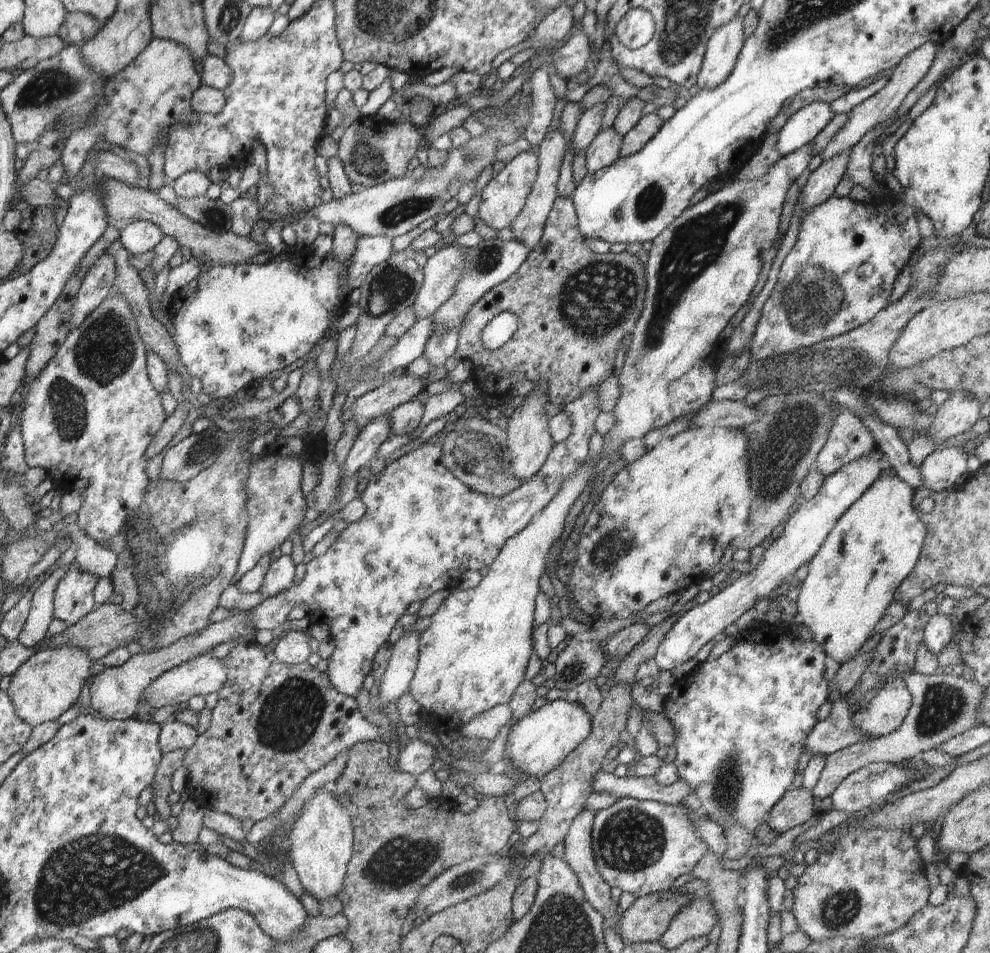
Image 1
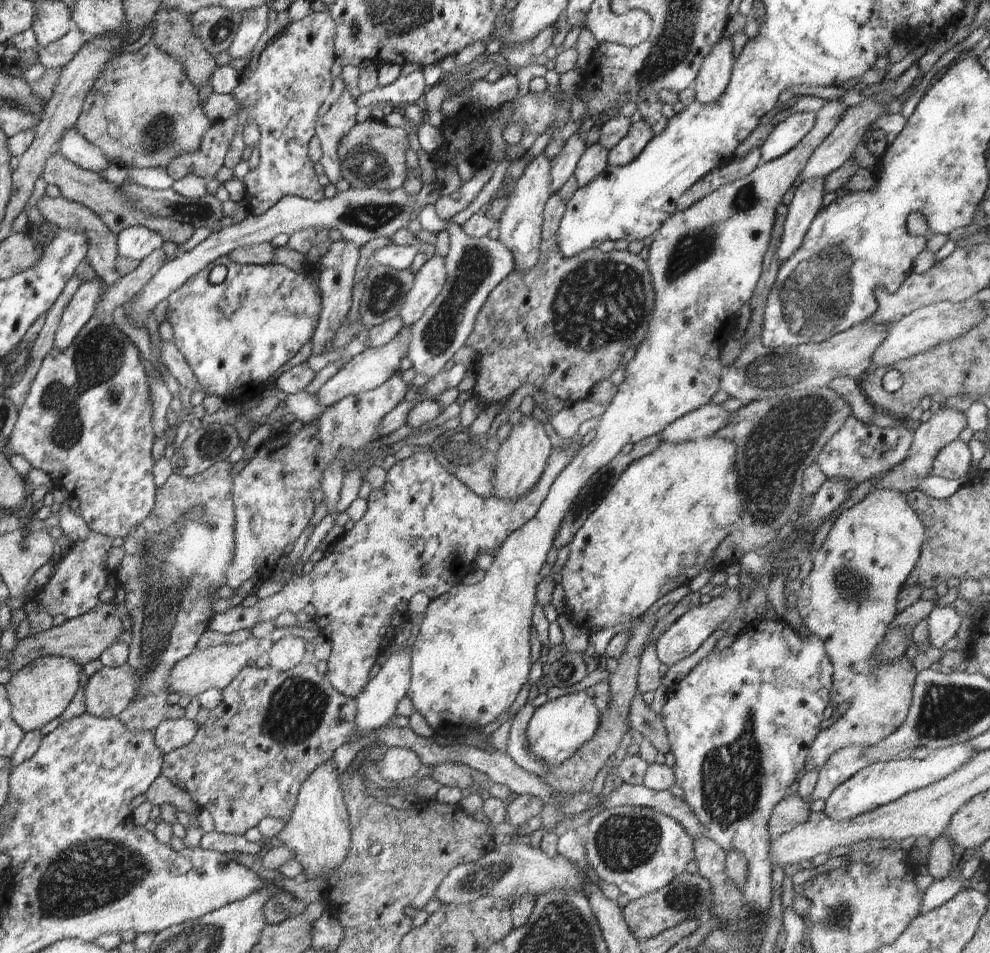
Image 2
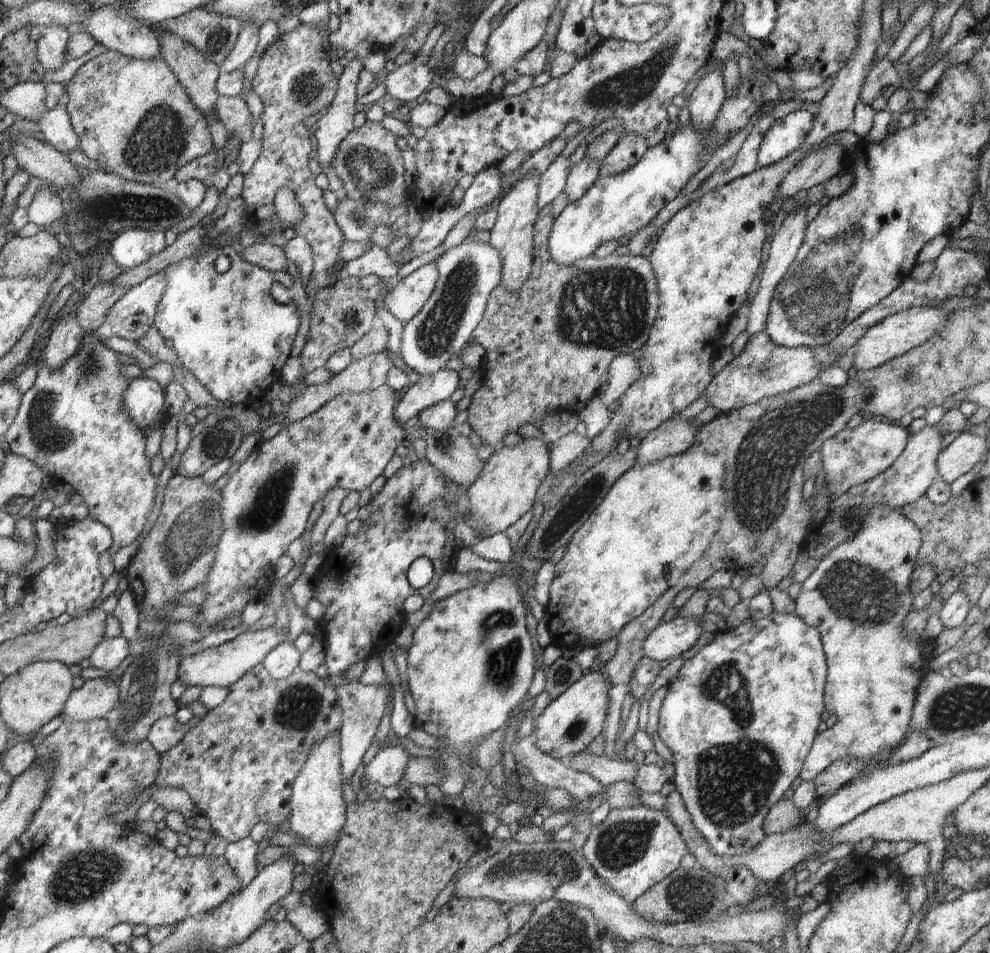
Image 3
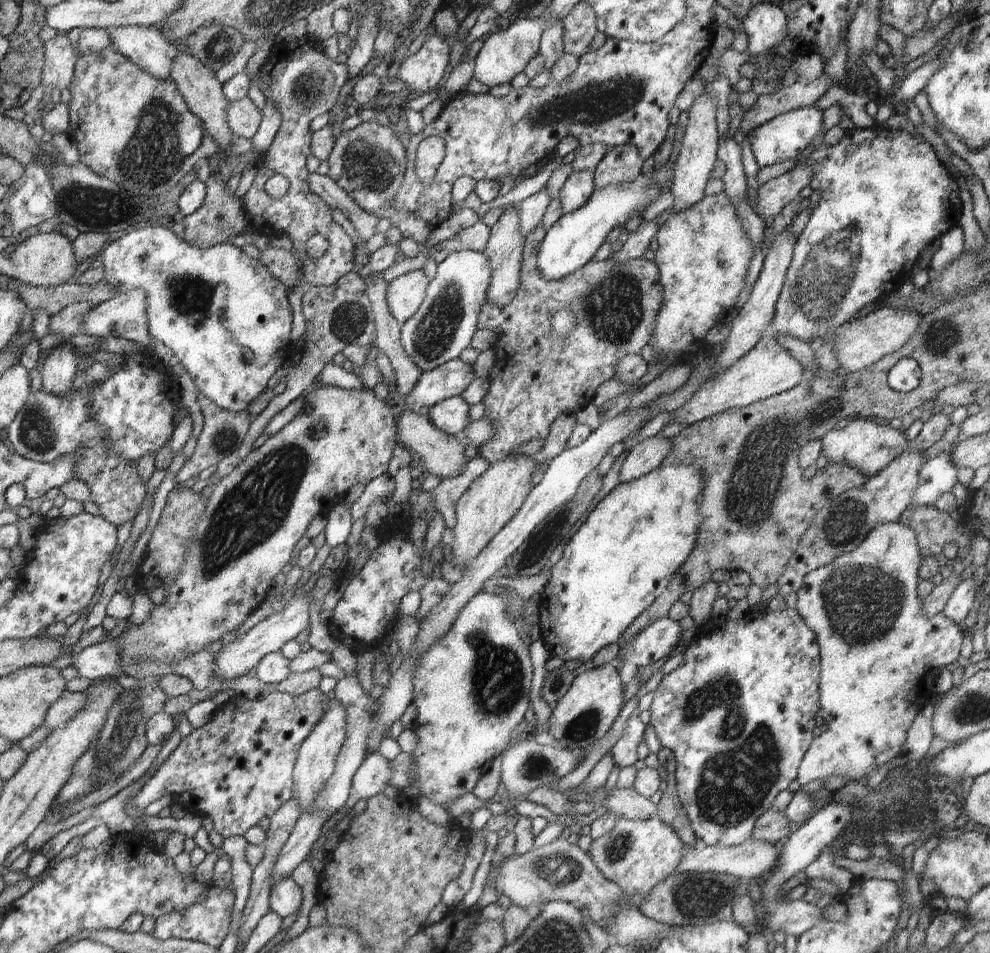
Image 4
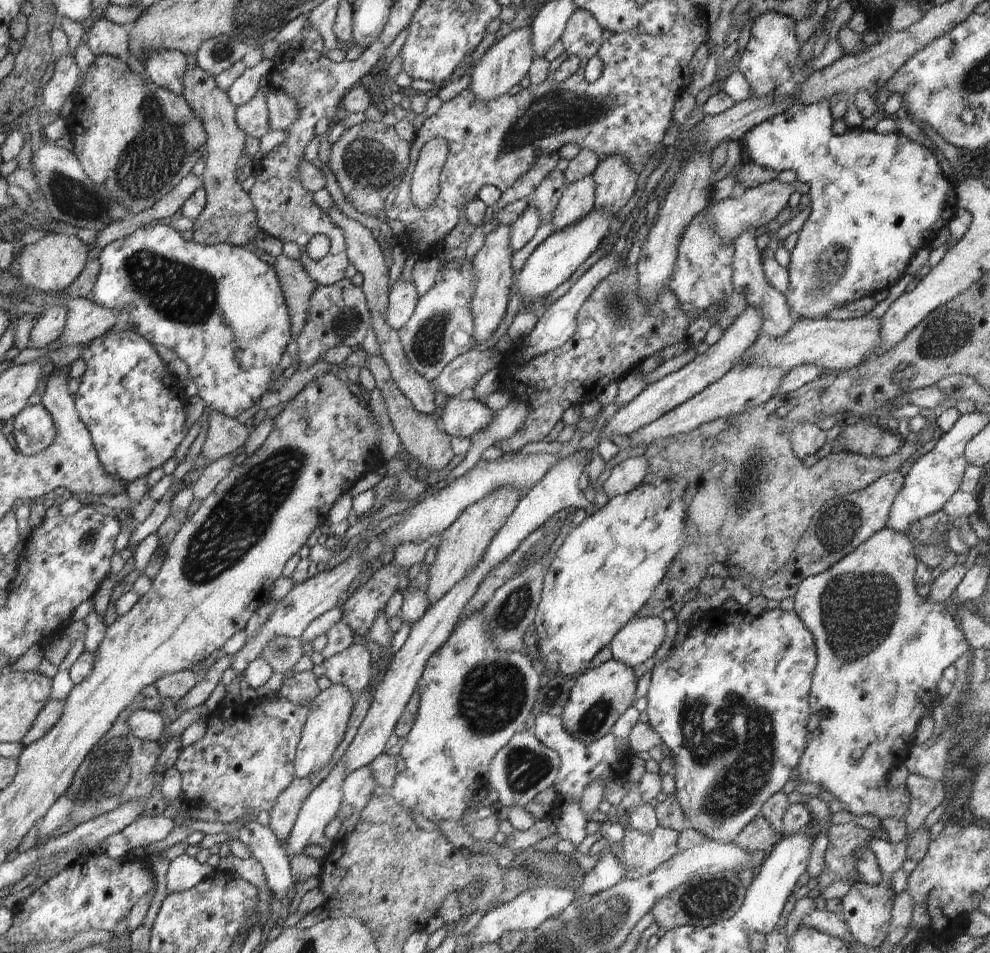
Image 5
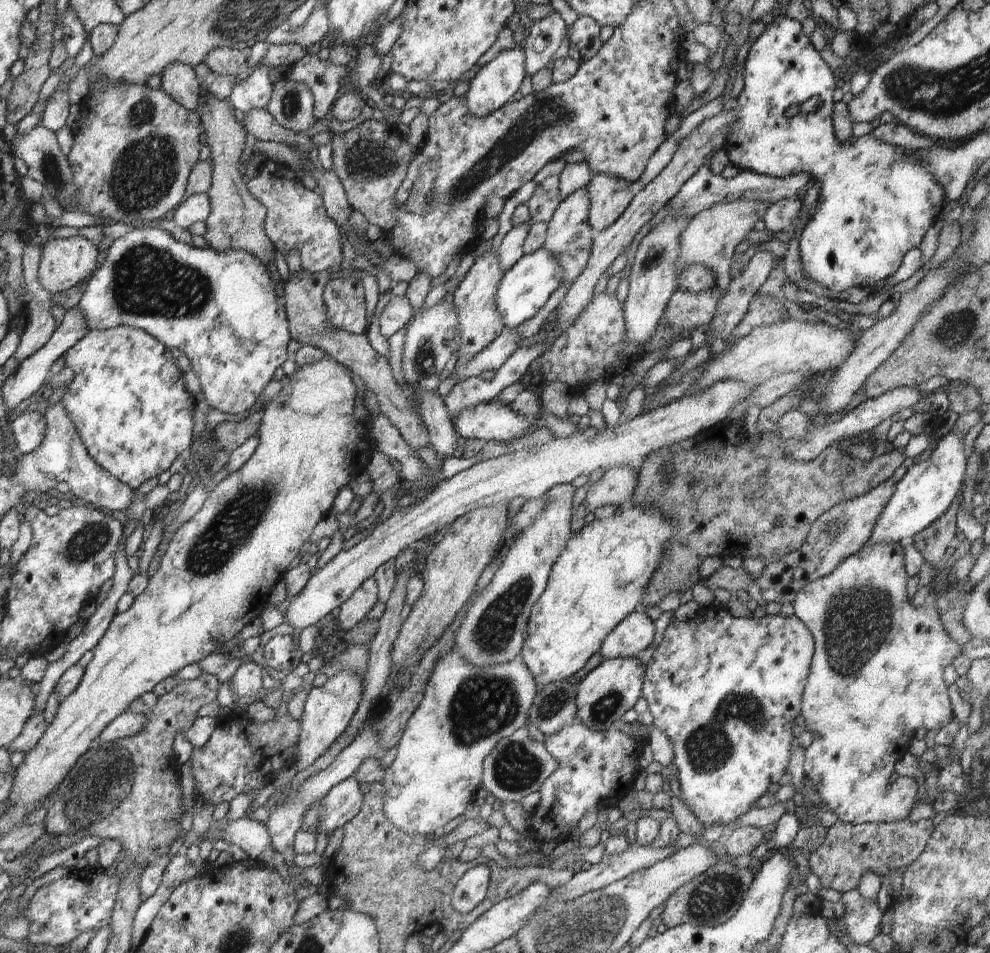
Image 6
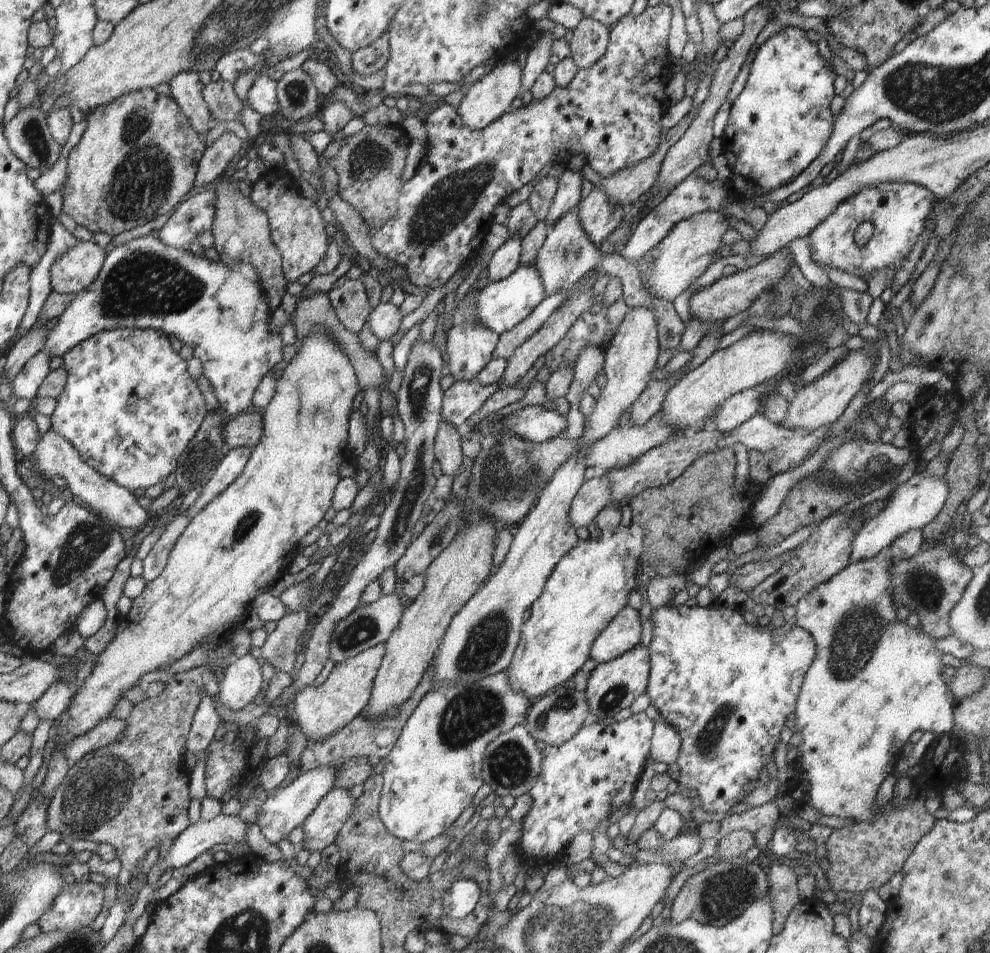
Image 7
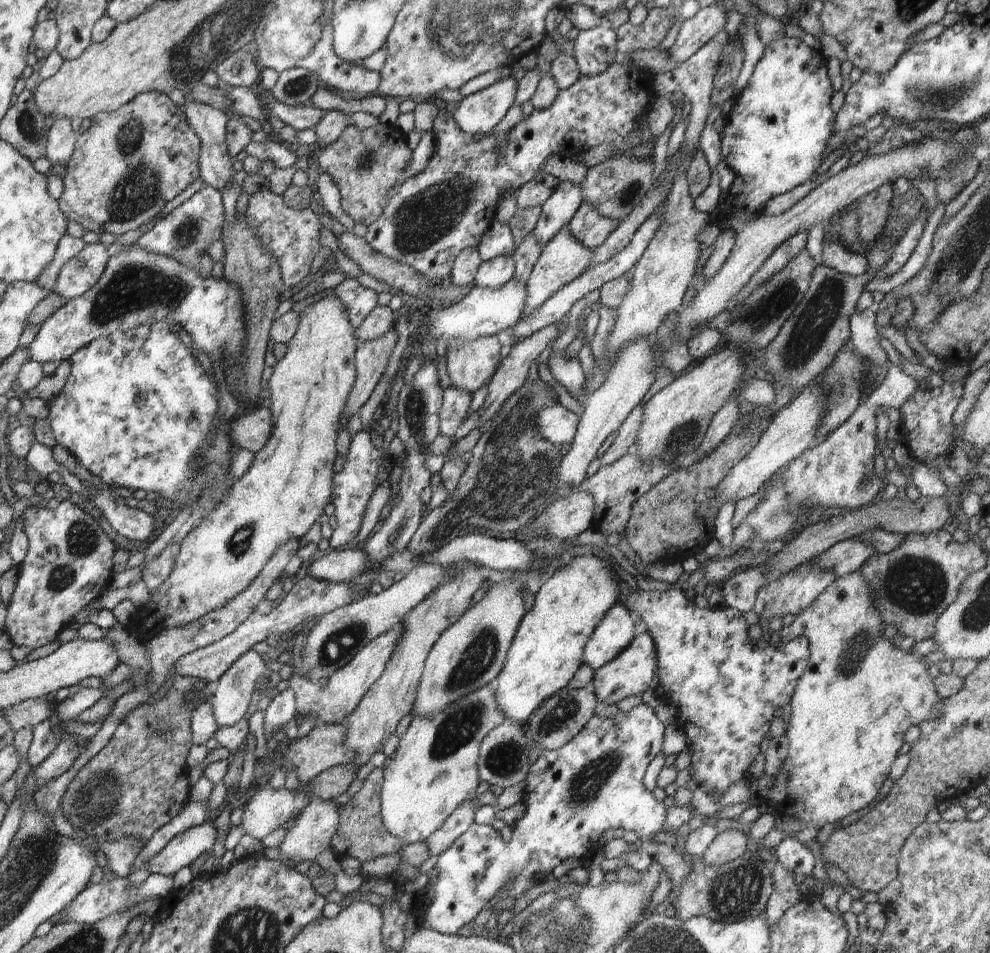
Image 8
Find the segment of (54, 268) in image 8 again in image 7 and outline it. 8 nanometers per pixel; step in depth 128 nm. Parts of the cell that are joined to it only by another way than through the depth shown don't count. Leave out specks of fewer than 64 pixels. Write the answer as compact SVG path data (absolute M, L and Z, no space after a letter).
M54 217L50 220L50 238L46 244L46 252L41 256L39 263L34 270L29 273L29 305L20 322L18 328L18 340L24 336L36 324L38 318L41 316L41 308L50 292L52 292L52 285L50 284L50 268L56 262L56 258L60 258L62 254L66 254L72 246L78 244L71 232L68 232L60 222Z

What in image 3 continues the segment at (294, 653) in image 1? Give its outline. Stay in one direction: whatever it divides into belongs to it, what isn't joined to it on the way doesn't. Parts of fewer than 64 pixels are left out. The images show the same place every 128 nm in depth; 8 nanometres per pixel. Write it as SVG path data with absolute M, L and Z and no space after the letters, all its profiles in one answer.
M282 642L263 661L264 674L268 674L273 680L289 678L294 670L299 667L300 657L301 654L293 643Z

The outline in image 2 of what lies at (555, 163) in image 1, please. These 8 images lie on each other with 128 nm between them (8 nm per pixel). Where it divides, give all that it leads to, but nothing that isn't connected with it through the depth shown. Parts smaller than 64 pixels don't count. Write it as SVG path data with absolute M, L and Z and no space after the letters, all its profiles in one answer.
M543 151L535 157L528 165L522 174L522 178L514 184L512 196L508 198L508 204L500 216L498 221L498 240L512 252L514 256L514 264L516 270L520 272L528 272L530 268L536 266L538 258L540 258L542 242L542 214L544 214L544 206L550 198L550 170L552 170L552 159L546 156Z

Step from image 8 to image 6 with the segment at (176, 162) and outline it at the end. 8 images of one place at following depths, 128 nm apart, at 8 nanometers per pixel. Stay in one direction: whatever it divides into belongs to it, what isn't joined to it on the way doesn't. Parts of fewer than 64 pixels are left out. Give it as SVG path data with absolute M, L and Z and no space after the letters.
M94 80L90 82L90 91L79 103L80 106L80 120L76 121L71 128L73 136L73 145L69 152L68 162L70 162L70 168L72 168L72 176L74 176L74 184L78 186L78 196L76 198L76 206L84 210L84 214L94 216L98 218L98 224L104 226L106 224L111 225L112 222L144 222L164 219L164 216L171 214L177 206L180 206L182 200L184 200L184 194L186 194L186 184L188 184L188 178L190 172L195 164L200 161L200 133L201 133L201 120L196 111L186 110L186 108L171 96L161 89L149 88L147 84L134 84L134 82L114 82L110 84L108 80Z

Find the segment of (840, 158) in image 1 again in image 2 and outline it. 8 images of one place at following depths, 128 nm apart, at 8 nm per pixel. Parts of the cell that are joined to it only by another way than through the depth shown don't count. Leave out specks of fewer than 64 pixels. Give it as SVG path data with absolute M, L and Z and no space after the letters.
M810 178L796 187L784 221L782 242L775 254L778 265L800 248L812 221L822 208L825 194L824 178Z

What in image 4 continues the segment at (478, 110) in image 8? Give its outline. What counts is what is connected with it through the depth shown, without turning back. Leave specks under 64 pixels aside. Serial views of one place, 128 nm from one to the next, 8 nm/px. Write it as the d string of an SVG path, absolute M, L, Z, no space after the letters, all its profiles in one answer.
M538 16L534 18L518 18L507 29L500 29L492 33L484 41L476 57L474 78L491 89L493 86L502 86L524 72L524 68L533 56L539 53L538 47L541 41L545 21Z

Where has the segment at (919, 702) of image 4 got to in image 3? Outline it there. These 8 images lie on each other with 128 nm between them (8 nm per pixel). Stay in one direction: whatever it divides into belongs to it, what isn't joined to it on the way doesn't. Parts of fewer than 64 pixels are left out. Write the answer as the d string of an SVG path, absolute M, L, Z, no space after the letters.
M877 505L866 517L864 527L850 539L840 544L834 551L831 551L819 564L818 567L808 576L808 579L802 584L802 592L795 600L795 614L806 624L819 633L823 652L825 653L827 663L827 680L825 683L825 692L823 695L823 704L825 709L836 717L836 724L832 728L824 730L816 736L810 753L803 763L800 779L803 781L814 781L817 775L820 775L826 768L829 768L834 762L844 761L845 759L859 759L866 761L874 759L878 754L896 749L907 736L913 716L913 707L917 698L917 691L922 680L927 676L931 667L929 662L932 660L933 641L924 642L921 635L907 635L903 632L904 622L908 614L913 610L913 598L911 594L911 577L916 568L917 555L921 546L921 535L916 525L902 516L900 510L890 509L885 505Z

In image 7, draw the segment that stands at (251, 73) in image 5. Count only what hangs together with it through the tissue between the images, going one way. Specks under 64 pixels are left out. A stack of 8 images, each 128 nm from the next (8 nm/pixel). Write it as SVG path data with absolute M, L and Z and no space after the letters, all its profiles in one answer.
M264 70L256 77L242 104L248 105L263 118L277 114L278 99L276 95L277 81L268 78Z

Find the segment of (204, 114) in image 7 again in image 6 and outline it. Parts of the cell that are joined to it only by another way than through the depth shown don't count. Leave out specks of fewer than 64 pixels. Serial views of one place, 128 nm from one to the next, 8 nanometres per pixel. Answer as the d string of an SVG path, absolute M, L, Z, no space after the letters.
M172 62L160 75L162 76L160 89L186 110L196 111L202 89L193 67L182 62Z

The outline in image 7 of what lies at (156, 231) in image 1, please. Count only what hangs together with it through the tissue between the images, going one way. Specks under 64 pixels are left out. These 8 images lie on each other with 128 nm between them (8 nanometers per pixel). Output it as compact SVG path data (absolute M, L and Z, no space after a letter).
M156 234L130 239L106 255L98 278L76 295L66 312L58 317L56 326L48 331L43 350L51 358L64 356L70 348L99 332L118 328L160 330L192 348L193 356L202 364L203 380L210 382L219 406L226 414L236 416L251 411L252 396L260 380L284 358L280 332L271 330L273 313L268 308L268 298L252 273L246 262L226 267L221 261L214 262L186 249L168 246Z

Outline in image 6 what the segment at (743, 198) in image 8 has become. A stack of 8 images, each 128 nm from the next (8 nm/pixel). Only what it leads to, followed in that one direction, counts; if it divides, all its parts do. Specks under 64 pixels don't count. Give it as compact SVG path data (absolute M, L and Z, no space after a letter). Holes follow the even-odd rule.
M781 15L774 18L772 23L766 24L765 30L751 45L743 67L744 87L737 97L736 106L733 108L736 120L734 120L734 124L732 124L730 136L726 138L726 154L728 154L729 162L732 162L740 171L750 171L774 178L808 174L812 180L815 180L815 183L820 183L821 189L818 195L815 214L809 218L799 240L799 251L805 276L823 288L829 289L833 293L833 296L837 292L858 286L872 289L881 280L890 278L890 276L900 268L906 252L912 250L912 248L918 248L926 232L939 219L940 212L946 202L944 190L942 190L940 182L936 182L936 178L934 178L934 174L930 174L928 166L926 166L924 162L920 162L920 158L916 156L916 151L904 150L904 148L896 148L896 146L892 146L892 144L880 142L880 140L874 138L873 133L866 133L861 137L852 136L848 138L846 142L838 142L838 140L836 140L833 129L835 102L832 99L833 90L836 88L836 78L834 78L832 69L828 67L828 64L822 59L820 52L816 51L816 48L811 44L809 36L804 33L802 25L797 20ZM812 96L820 96L823 105L812 113L804 114L799 107L806 99Z

